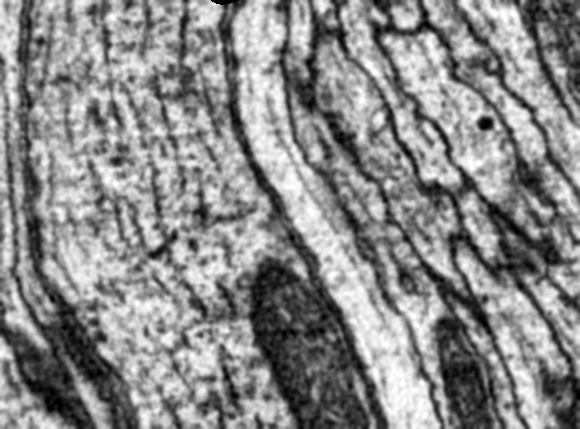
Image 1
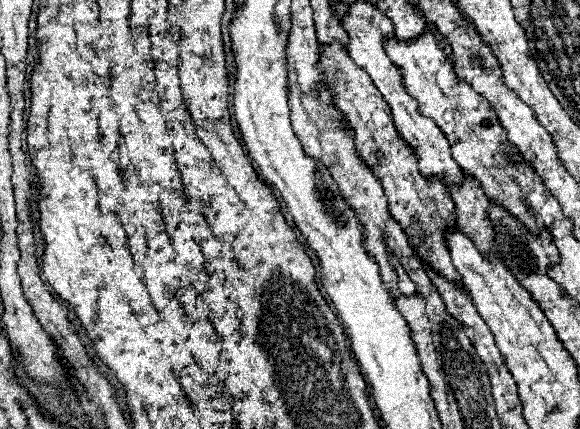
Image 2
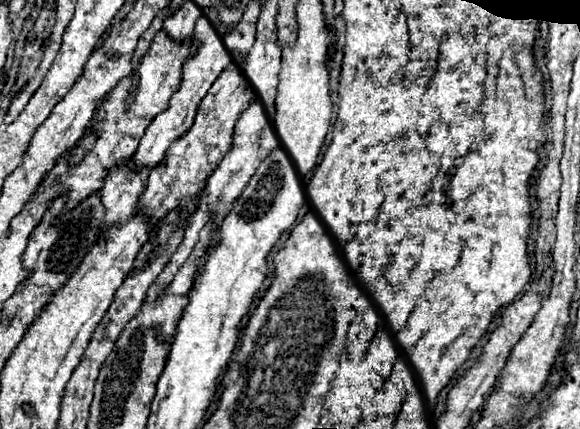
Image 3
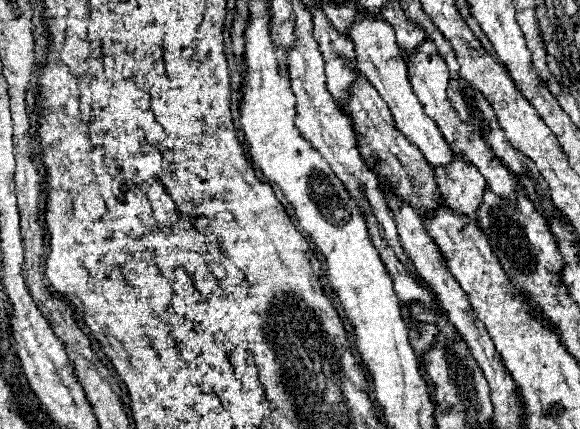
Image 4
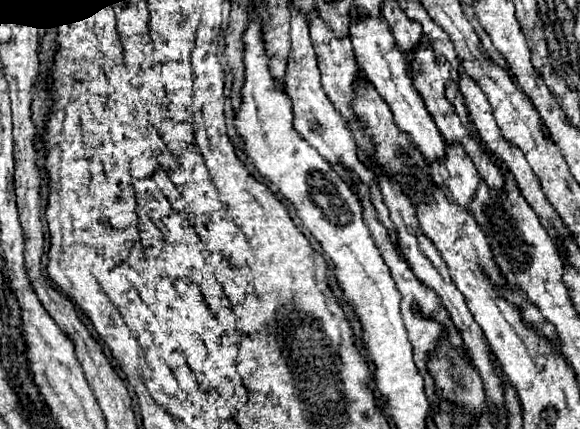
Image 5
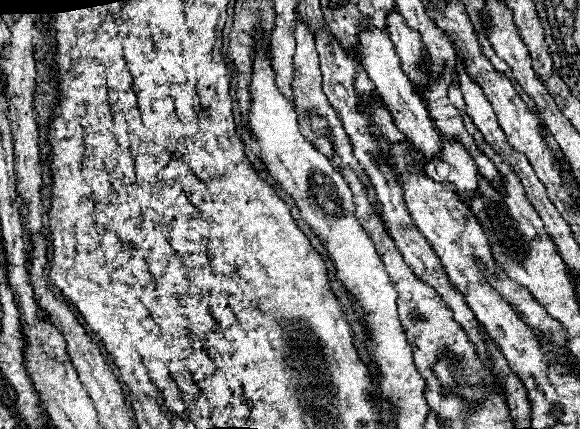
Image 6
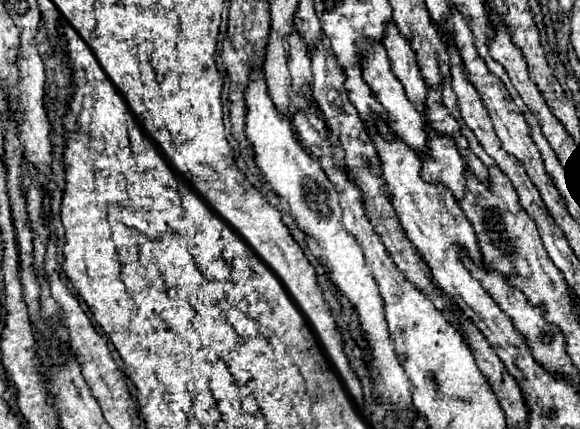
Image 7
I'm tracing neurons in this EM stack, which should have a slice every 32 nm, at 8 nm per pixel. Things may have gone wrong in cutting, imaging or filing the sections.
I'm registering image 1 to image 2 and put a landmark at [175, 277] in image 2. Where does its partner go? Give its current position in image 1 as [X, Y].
[171, 279]

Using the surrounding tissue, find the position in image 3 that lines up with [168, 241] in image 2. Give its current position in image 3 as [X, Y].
[399, 247]

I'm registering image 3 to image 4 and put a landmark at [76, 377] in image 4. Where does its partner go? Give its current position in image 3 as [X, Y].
[492, 382]

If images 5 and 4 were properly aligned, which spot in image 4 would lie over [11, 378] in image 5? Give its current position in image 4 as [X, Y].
[2, 372]

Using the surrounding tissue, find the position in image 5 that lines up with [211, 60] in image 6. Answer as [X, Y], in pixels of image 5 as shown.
[206, 65]

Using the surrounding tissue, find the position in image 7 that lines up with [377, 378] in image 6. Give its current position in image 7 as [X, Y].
[365, 387]

